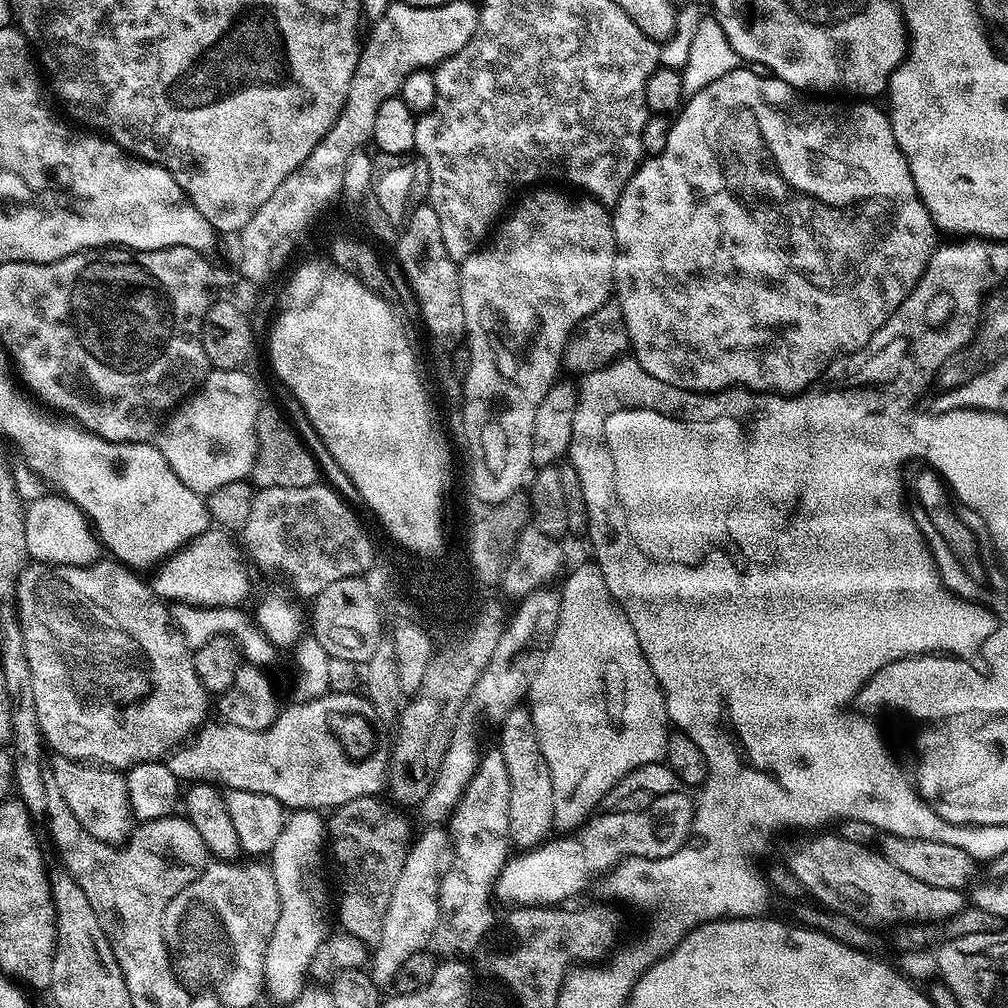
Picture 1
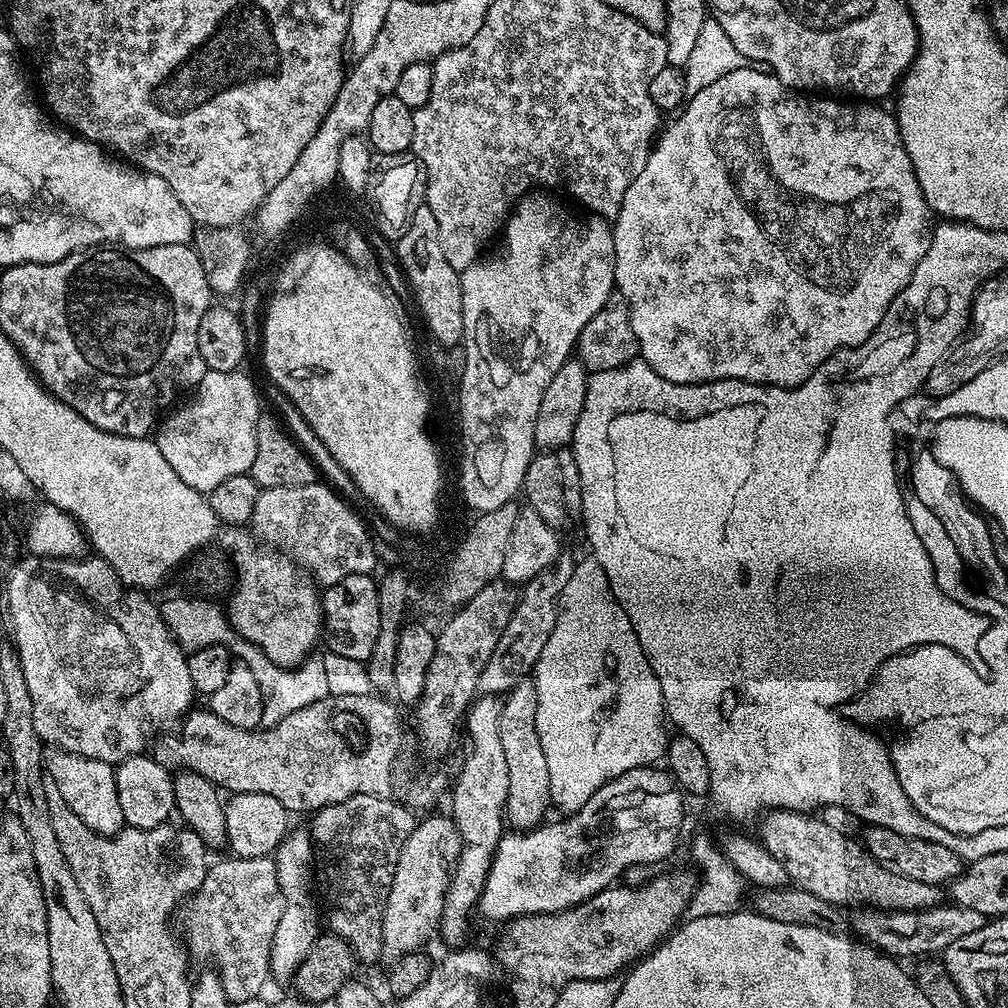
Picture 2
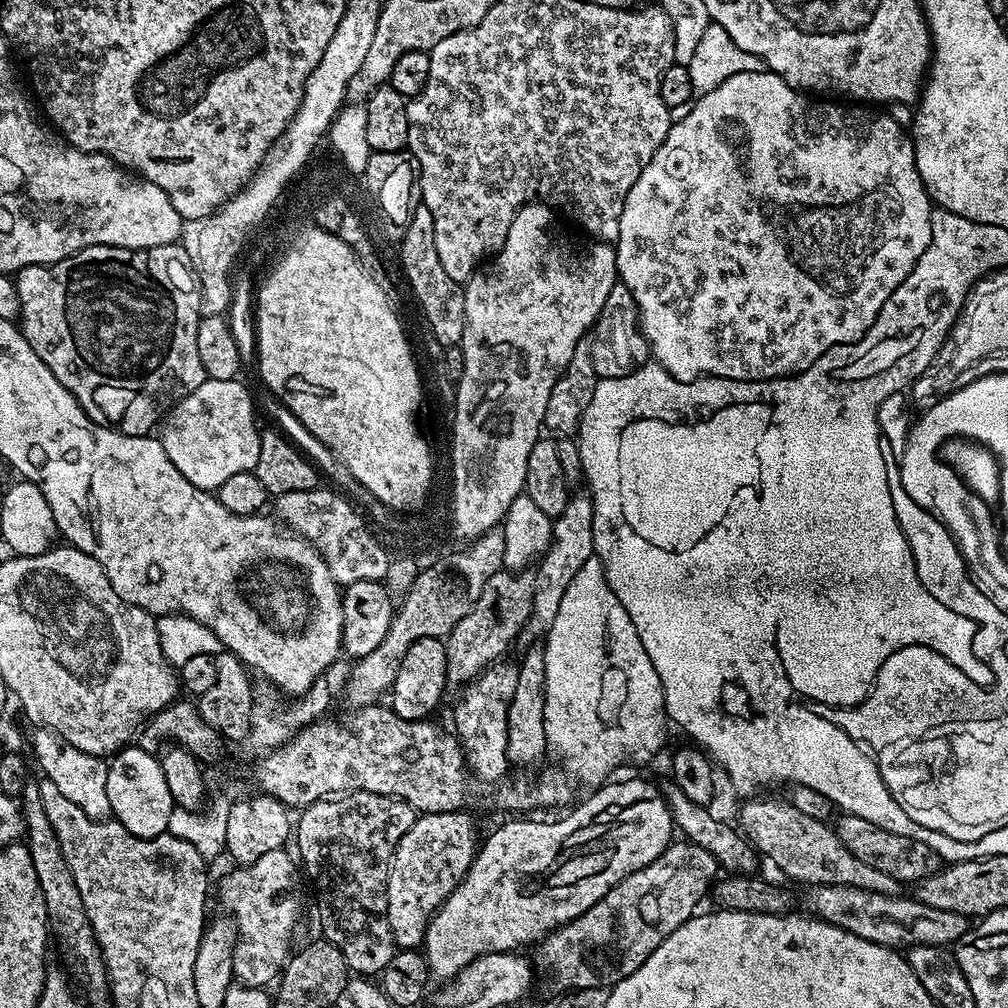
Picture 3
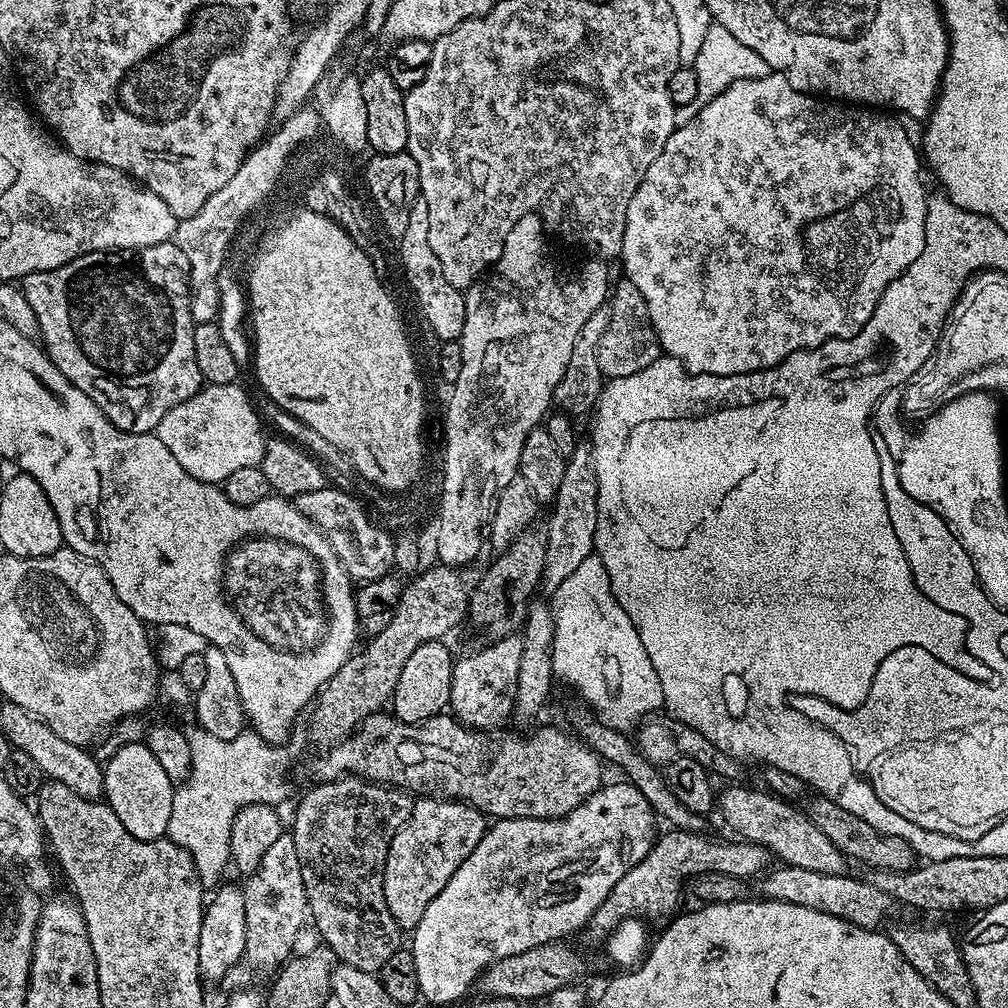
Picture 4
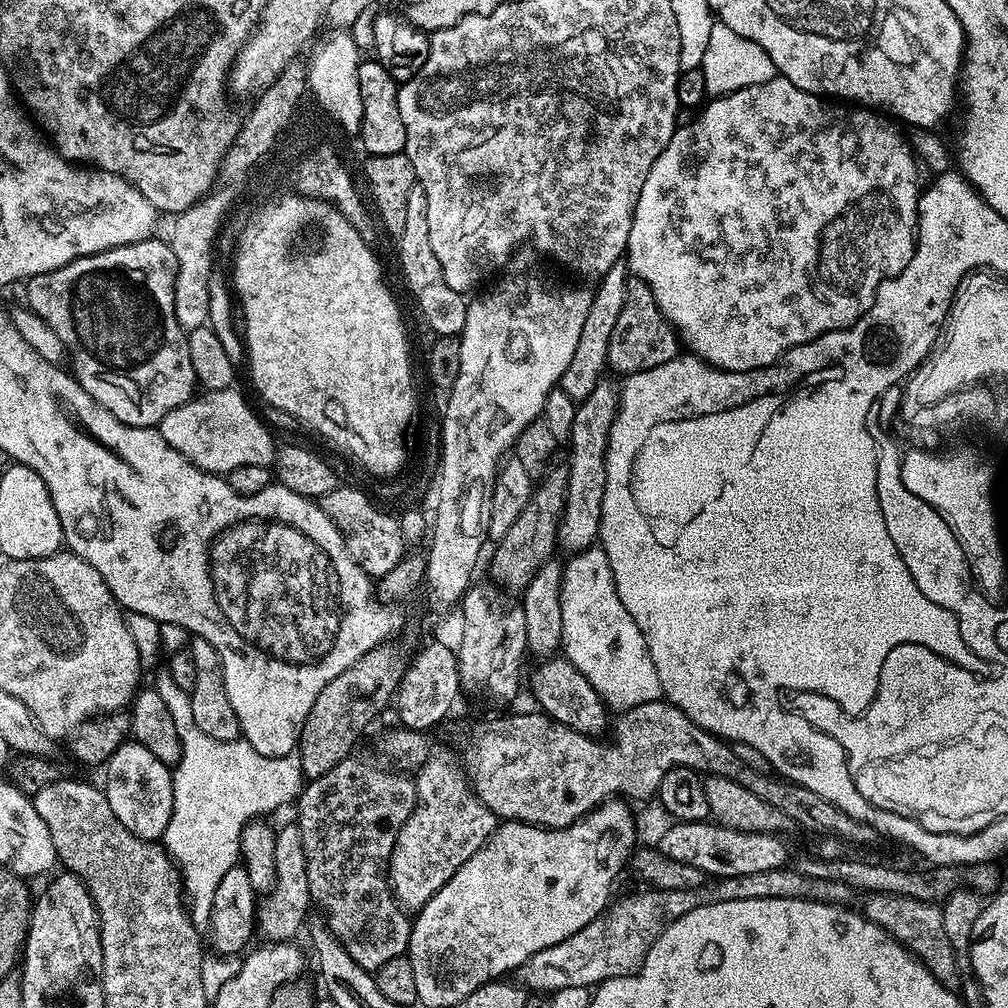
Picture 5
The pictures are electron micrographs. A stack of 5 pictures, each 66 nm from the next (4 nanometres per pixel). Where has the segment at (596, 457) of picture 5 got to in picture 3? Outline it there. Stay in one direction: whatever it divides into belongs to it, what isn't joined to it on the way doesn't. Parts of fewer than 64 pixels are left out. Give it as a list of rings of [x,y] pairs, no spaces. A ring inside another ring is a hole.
[[[573,491],[568,497],[562,514],[555,516],[552,522],[552,541],[543,556],[540,557],[532,572],[534,586],[534,602],[532,617],[526,628],[530,633],[543,637],[548,627],[558,618],[558,605],[562,602],[562,594],[566,594],[566,586],[574,579],[574,574],[582,570],[586,558],[594,555],[594,506],[587,491]]]

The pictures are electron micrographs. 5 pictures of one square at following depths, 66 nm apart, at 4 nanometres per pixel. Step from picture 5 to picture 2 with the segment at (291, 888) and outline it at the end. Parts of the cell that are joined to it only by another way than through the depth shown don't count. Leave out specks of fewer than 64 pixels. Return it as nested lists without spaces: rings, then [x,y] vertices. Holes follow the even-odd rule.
[[[259,856],[258,858],[246,858],[245,860],[239,858],[227,858],[228,860],[220,860],[209,867],[206,878],[202,882],[202,886],[197,888],[192,893],[190,899],[187,901],[188,909],[185,910],[184,916],[184,936],[182,932],[182,940],[186,945],[186,951],[193,961],[196,960],[213,960],[214,971],[222,978],[222,986],[226,990],[229,1001],[241,1002],[254,999],[261,995],[264,988],[264,983],[270,980],[270,973],[272,967],[270,966],[270,950],[274,942],[274,930],[278,930],[278,922],[282,919],[282,910],[284,909],[284,899],[282,898],[282,890],[278,886],[278,874],[276,873],[276,862],[272,856]]]

